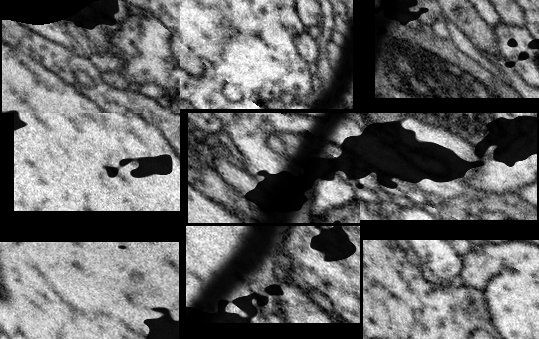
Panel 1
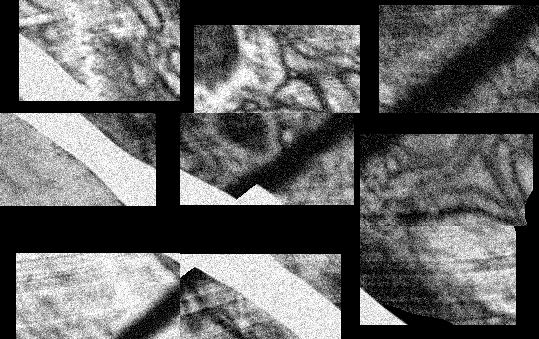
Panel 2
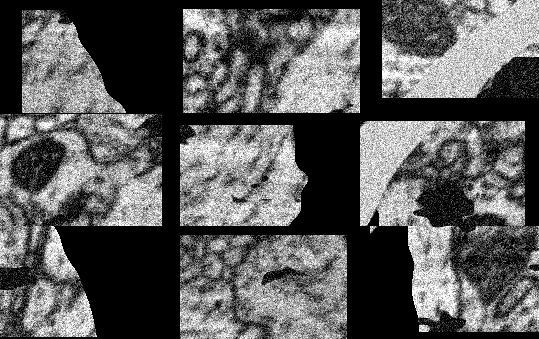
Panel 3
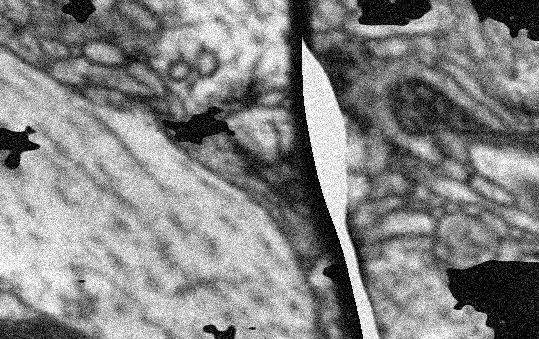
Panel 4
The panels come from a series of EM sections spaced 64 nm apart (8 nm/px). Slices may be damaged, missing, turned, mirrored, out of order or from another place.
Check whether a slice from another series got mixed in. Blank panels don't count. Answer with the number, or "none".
none

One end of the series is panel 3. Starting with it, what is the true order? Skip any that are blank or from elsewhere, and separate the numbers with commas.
3, 2, 1, 4

